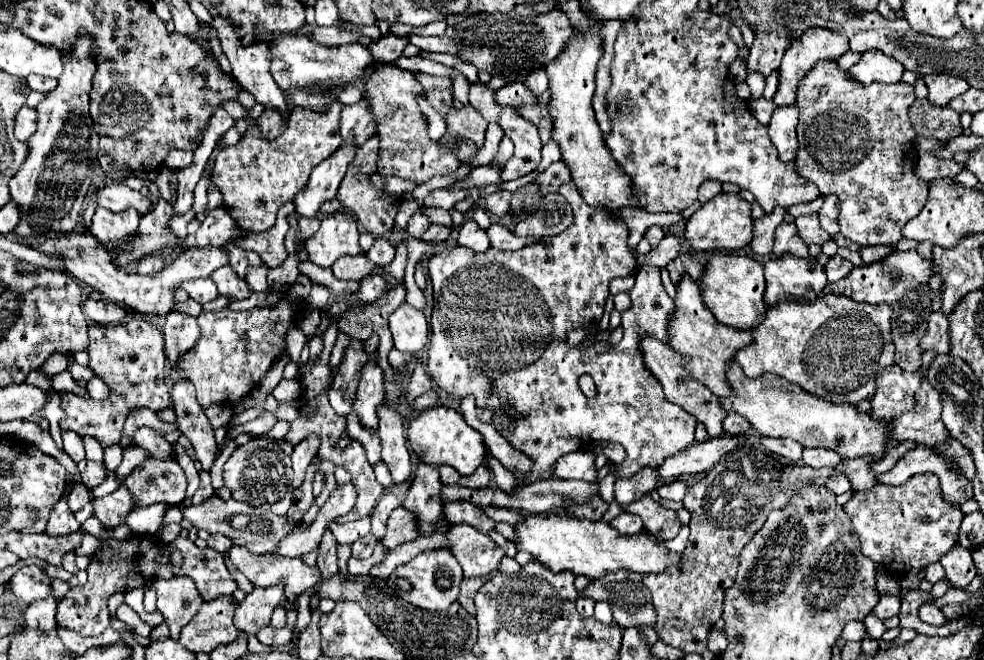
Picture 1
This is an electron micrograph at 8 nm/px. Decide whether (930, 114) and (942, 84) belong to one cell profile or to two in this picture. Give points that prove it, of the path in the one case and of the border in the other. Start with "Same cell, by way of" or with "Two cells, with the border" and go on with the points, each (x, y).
Two cells, with the border (928, 98), (928, 101), (930, 101), (932, 105), (937, 105), (938, 107), (948, 106)

